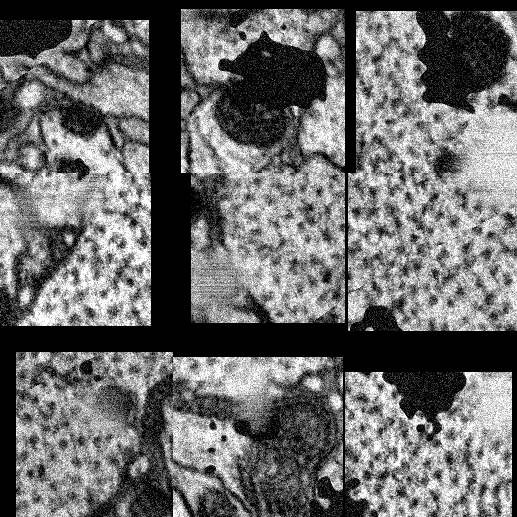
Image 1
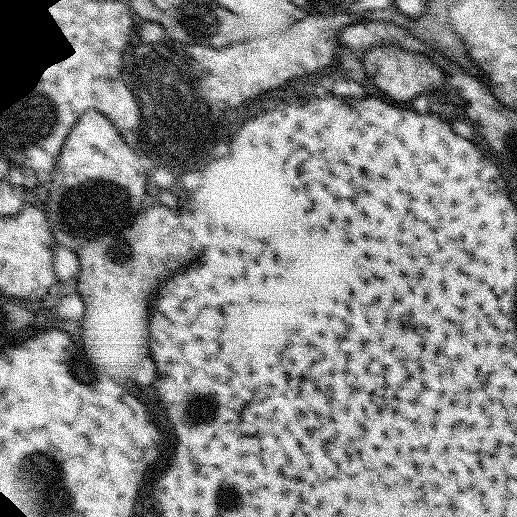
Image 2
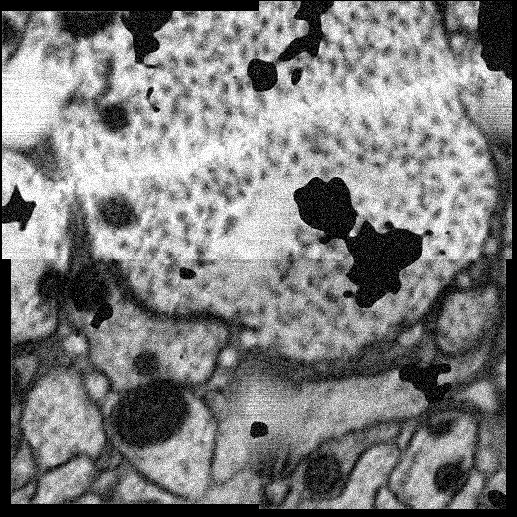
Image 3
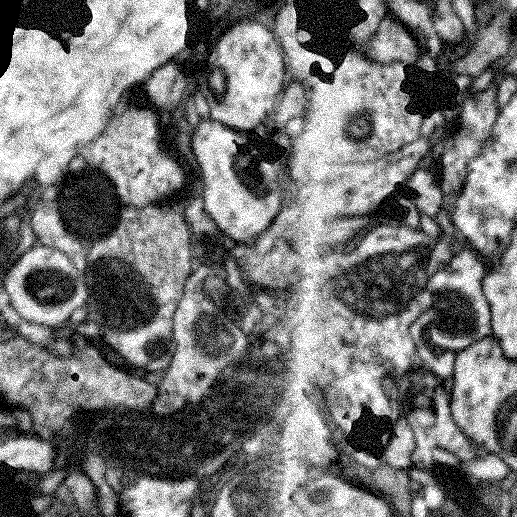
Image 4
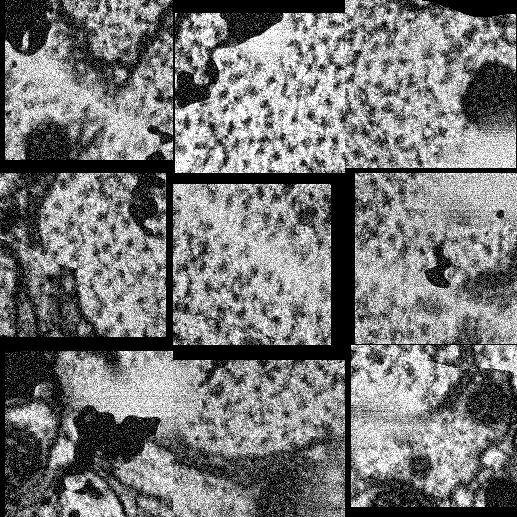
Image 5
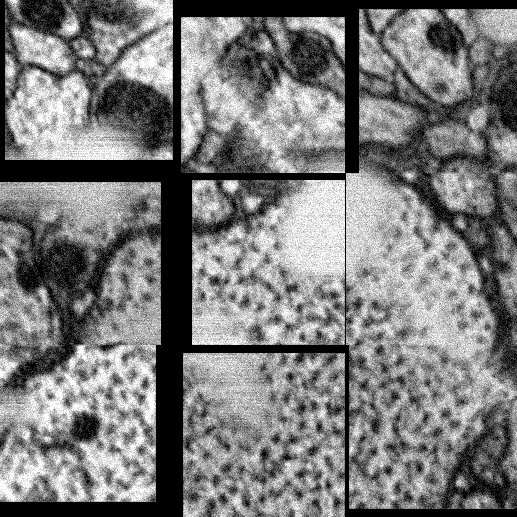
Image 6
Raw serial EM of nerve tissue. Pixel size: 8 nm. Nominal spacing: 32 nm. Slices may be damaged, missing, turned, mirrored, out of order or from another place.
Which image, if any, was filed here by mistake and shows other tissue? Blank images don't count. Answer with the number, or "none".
4

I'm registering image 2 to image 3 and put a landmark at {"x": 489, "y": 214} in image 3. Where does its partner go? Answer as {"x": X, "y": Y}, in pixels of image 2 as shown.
{"x": 480, "y": 154}

